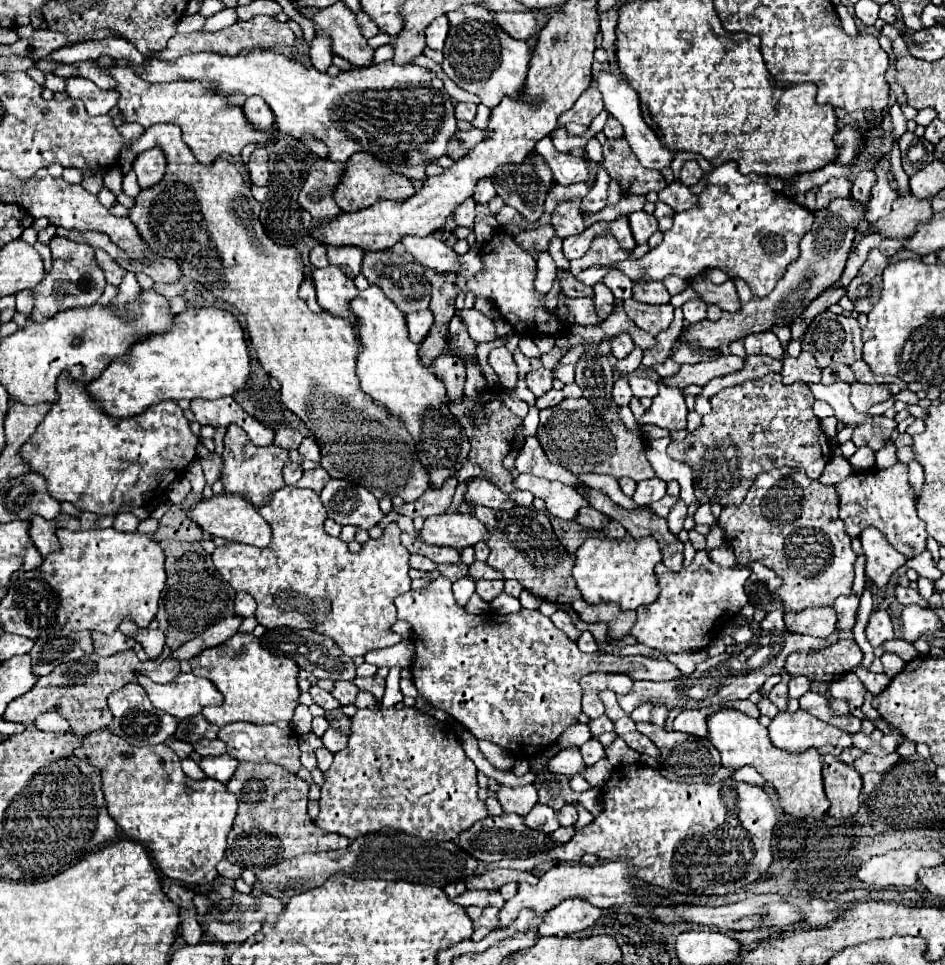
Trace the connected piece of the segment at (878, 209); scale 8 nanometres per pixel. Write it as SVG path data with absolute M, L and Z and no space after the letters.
M888 161L878 163L874 171L876 171L878 181L876 181L876 185L874 185L874 189L872 189L872 199L868 201L866 213L864 213L864 219L866 219L868 225L870 225L868 233L874 233L874 231L872 231L872 229L874 229L874 223L876 223L878 219L882 219L884 215L888 215L888 211L890 211L890 207L892 207L892 201L898 197L898 193L892 191L892 187L890 187L890 183L888 183L890 163L888 163Z

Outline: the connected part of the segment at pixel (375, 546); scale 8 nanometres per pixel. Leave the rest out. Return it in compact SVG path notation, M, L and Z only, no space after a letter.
M284 487L272 495L272 503L260 507L260 515L272 527L270 545L258 549L244 543L228 543L218 547L212 555L218 573L236 589L248 591L256 603L256 619L268 629L292 627L292 629L312 629L336 641L336 645L352 659L364 657L368 651L390 647L402 641L398 633L392 631L396 619L394 599L410 589L408 577L408 549L400 543L400 529L396 523L388 523L380 539L368 539L358 553L350 553L346 543L338 537L330 537L324 531L326 511L320 497L314 491L300 487Z

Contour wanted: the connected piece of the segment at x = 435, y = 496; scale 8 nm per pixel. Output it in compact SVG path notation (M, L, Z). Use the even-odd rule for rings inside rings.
M450 477L440 489L436 491L426 491L422 493L420 499L412 501L412 503L404 503L402 507L398 507L396 511L400 515L408 515L408 517L432 517L432 515L442 515L446 513L446 509L452 503L456 491L456 477Z

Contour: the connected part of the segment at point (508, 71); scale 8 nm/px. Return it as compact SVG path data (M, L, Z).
M468 5L448 13L450 33L444 43L444 73L468 93L480 97L486 107L496 107L502 97L520 95L520 85L524 85L524 77L528 73L530 47L526 41L512 39L506 31L496 27L492 15L484 7Z

